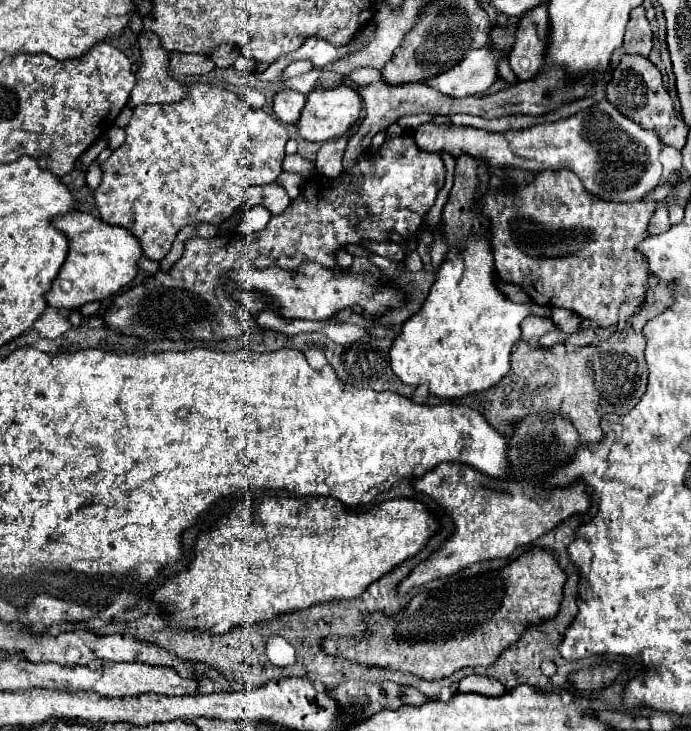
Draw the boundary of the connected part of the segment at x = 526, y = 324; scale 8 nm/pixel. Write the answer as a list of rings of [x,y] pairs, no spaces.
[[[526,317],[522,321],[522,339],[528,341],[534,335],[544,335],[550,331],[556,331],[558,325],[552,319],[542,319],[542,317]]]

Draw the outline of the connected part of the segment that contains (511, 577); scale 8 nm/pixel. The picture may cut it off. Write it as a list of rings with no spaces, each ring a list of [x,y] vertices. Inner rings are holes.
[[[530,551],[510,565],[474,575],[460,571],[446,585],[434,591],[420,591],[404,611],[390,617],[376,613],[368,617],[370,631],[358,639],[328,637],[322,647],[328,655],[348,661],[380,665],[406,671],[424,679],[448,677],[462,667],[492,665],[496,657],[520,639],[528,623],[538,623],[556,615],[562,601],[566,575],[546,551]]]

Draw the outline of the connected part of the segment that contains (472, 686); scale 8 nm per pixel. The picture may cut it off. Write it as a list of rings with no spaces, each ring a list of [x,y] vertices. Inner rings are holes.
[[[468,675],[468,677],[464,677],[458,683],[458,691],[460,693],[478,693],[478,695],[488,695],[488,697],[498,697],[506,689],[502,687],[502,683],[498,683],[492,677],[486,677],[486,675]]]

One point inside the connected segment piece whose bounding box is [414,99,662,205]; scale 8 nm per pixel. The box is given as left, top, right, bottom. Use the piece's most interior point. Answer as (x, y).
(617, 160)

